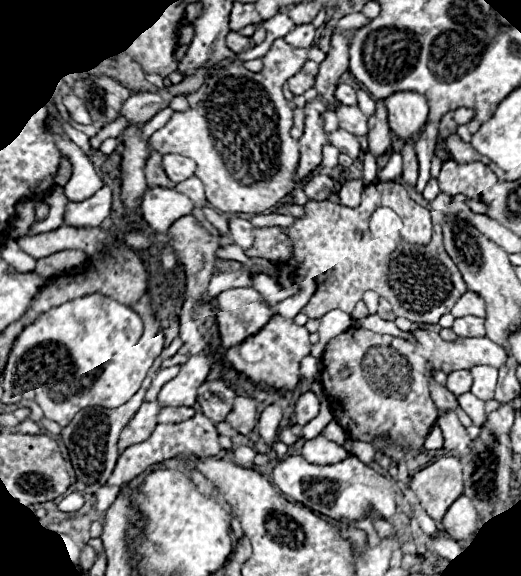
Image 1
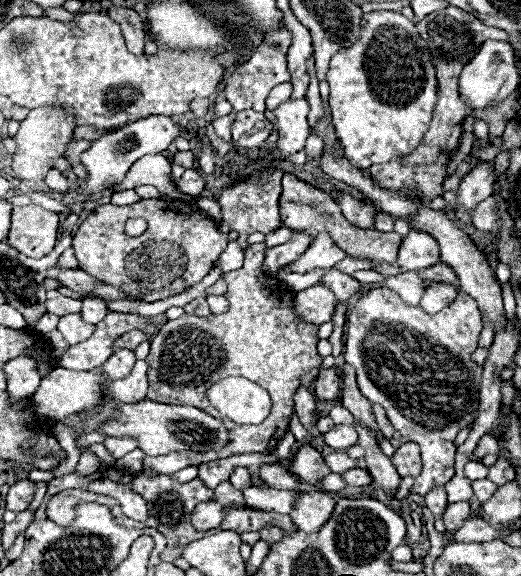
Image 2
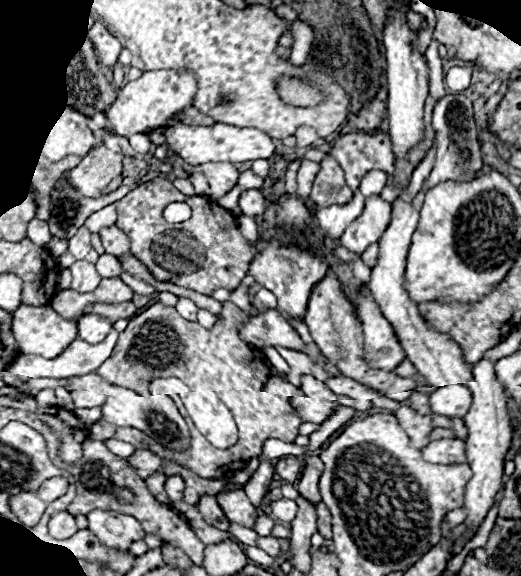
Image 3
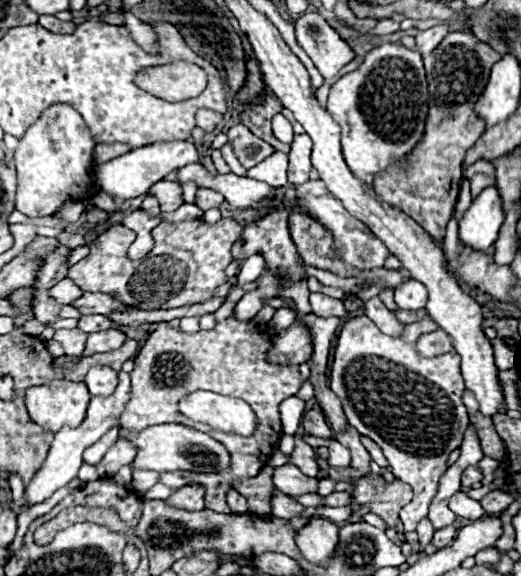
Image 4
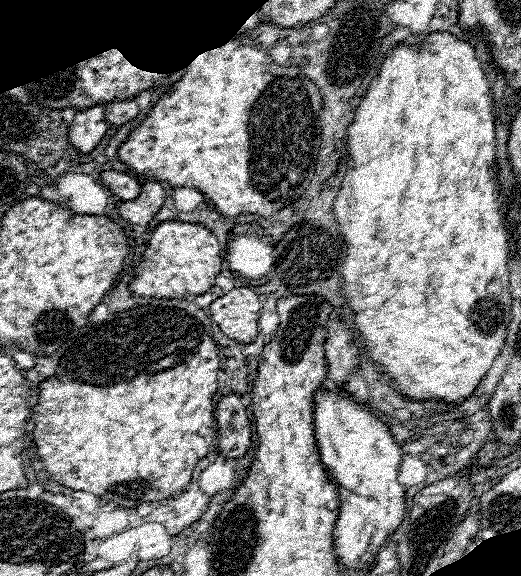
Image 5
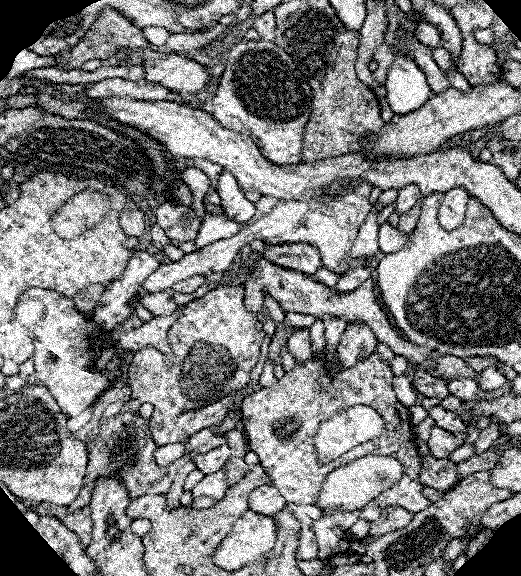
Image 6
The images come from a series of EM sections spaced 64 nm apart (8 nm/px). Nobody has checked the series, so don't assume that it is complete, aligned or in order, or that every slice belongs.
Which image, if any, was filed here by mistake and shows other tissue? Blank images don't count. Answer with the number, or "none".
5

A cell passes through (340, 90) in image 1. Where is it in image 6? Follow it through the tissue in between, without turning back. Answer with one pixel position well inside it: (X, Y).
(487, 436)

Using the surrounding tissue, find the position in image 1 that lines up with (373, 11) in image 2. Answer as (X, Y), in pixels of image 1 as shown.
(55, 422)

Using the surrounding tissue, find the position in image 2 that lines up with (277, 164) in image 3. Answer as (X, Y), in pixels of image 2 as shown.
(194, 137)

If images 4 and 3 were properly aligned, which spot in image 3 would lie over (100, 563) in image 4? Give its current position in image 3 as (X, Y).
(33, 470)

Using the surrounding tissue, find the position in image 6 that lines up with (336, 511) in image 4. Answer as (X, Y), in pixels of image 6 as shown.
(499, 439)

